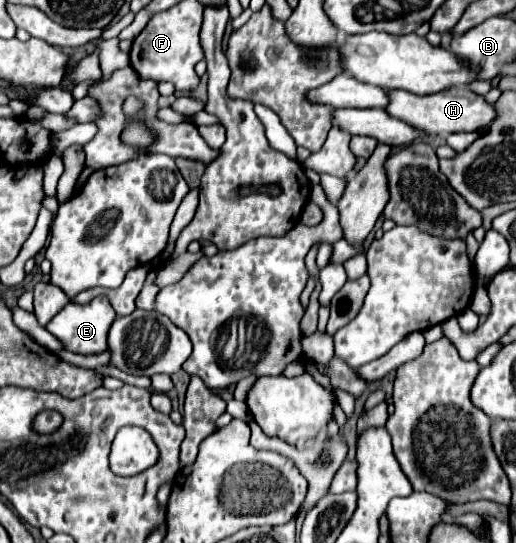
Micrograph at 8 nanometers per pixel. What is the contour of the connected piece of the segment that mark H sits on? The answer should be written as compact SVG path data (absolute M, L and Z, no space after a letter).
M453 86L447 90L441 90L437 94L411 94L407 90L387 90L389 104L385 106L385 112L413 128L417 128L423 134L453 134L453 132L475 132L481 126L487 126L493 122L493 106L483 100L483 96L473 94L465 86Z

